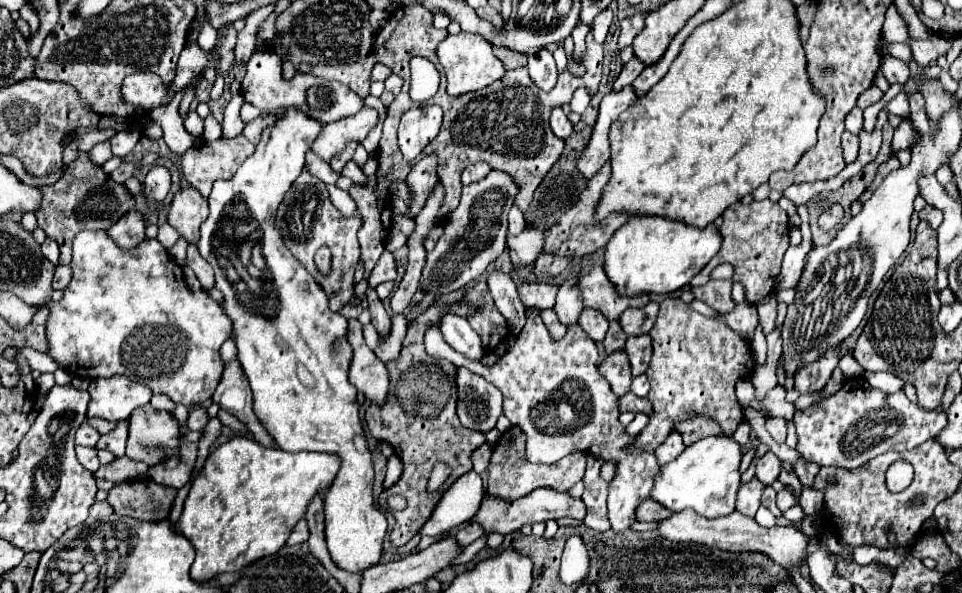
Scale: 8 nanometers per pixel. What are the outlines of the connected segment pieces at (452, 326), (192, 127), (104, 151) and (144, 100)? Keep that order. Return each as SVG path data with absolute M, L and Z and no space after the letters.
M445 314L443 322L441 322L441 334L453 350L457 350L469 358L477 358L477 360L483 358L481 340L465 318L461 318L457 314Z
M189 112L189 116L185 118L185 128L197 138L203 136L203 120L197 116L197 112Z
M107 140L94 146L90 151L90 156L93 163L102 166L111 156L113 156L110 142Z
M139 72L133 76L127 76L121 86L121 98L123 102L129 102L137 108L151 110L155 106L161 106L161 102L167 96L167 86L153 88L153 74L151 72Z

